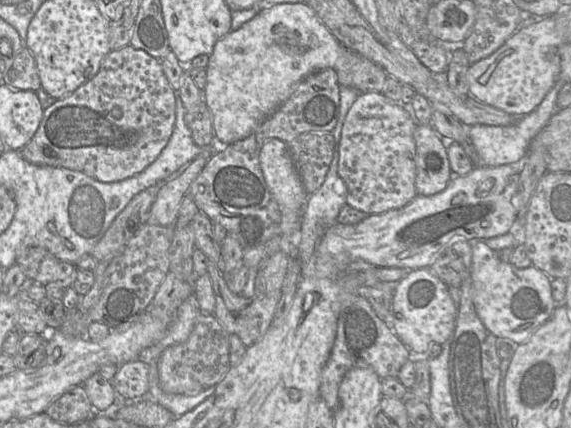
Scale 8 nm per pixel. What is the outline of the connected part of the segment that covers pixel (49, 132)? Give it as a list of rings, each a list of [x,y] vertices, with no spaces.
[[[129,44],[110,51],[91,80],[46,108],[34,136],[16,151],[34,165],[80,171],[101,182],[120,181],[140,173],[157,159],[173,133],[175,111],[175,91],[164,75],[160,60]]]

